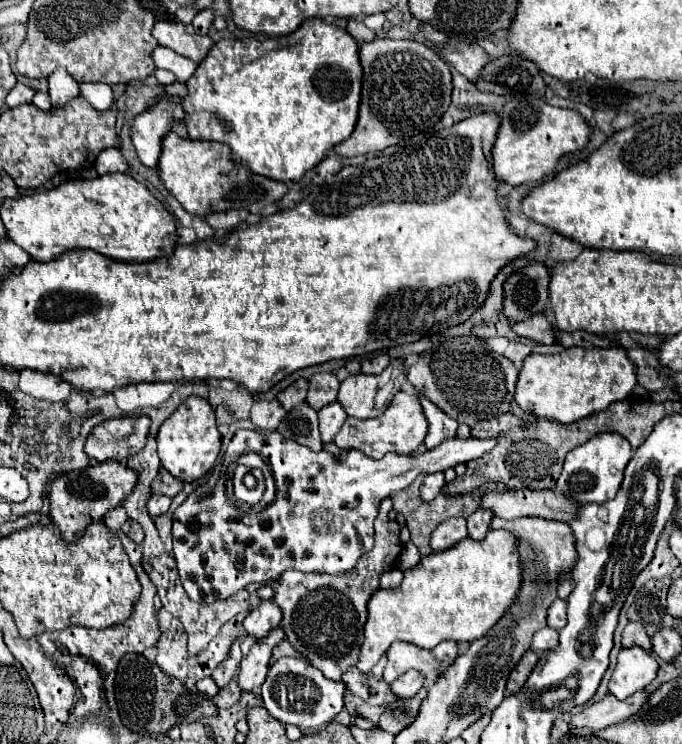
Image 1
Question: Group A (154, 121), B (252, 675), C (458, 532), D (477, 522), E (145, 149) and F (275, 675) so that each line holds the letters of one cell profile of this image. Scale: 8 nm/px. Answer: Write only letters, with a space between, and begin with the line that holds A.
A E
B
C
D
F

